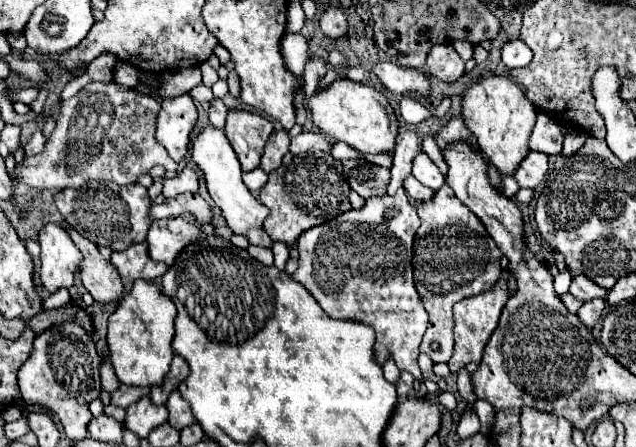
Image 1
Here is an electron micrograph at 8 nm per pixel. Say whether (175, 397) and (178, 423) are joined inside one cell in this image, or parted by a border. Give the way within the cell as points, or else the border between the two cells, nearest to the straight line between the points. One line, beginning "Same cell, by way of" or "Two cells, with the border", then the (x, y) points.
Same cell, by way of (173, 411)

